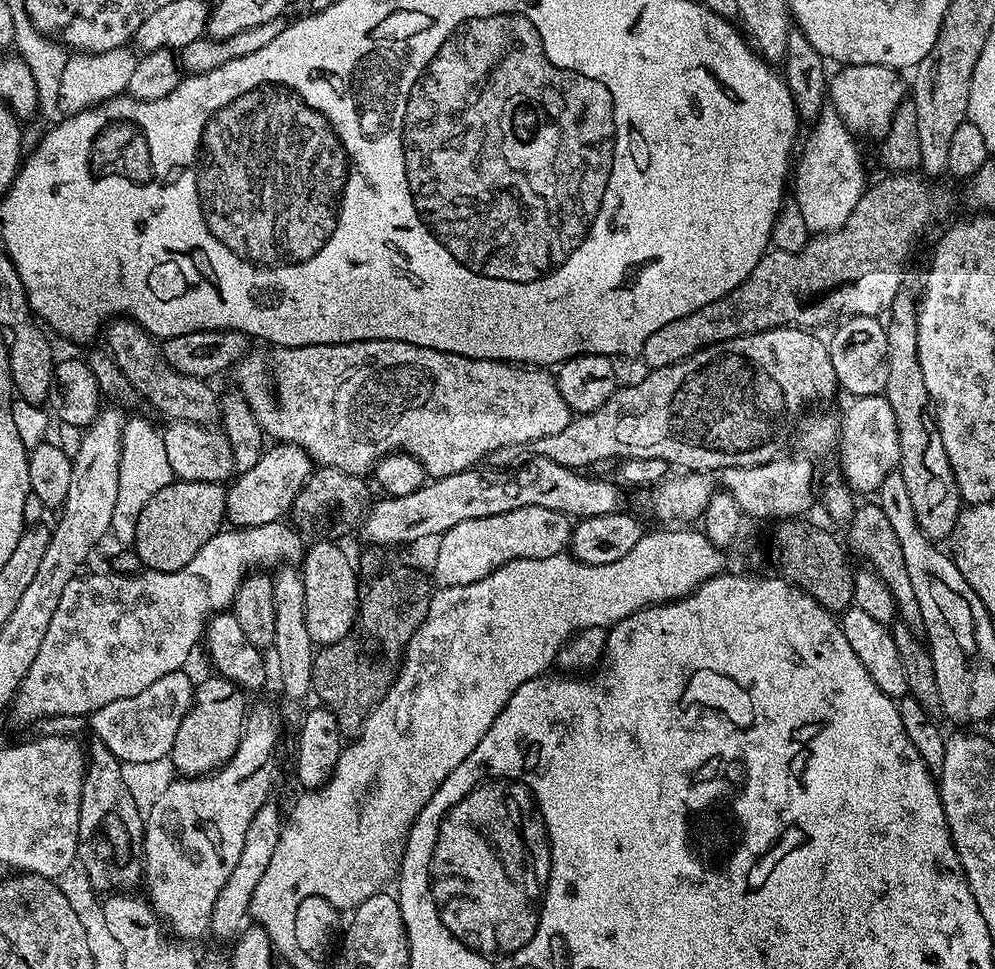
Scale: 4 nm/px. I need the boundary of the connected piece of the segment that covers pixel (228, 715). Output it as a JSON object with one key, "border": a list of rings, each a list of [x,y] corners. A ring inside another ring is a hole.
{"border":[[[212,674],[209,680],[195,685],[192,704],[178,727],[170,755],[170,763],[180,771],[177,773],[181,777],[207,776],[210,772],[217,772],[235,754],[238,742],[244,737],[244,699],[244,689],[219,674]]]}

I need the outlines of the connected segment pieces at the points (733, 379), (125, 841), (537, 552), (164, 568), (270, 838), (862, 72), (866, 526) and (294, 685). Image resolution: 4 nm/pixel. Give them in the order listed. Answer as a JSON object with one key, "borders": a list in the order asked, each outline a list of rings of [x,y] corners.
{"borders":[[[[769,326],[766,330],[746,334],[738,338],[730,338],[726,342],[718,342],[706,346],[702,350],[695,352],[690,358],[680,360],[676,364],[670,365],[669,368],[654,368],[641,378],[637,384],[628,384],[617,387],[616,393],[608,399],[598,410],[585,412],[569,420],[568,425],[558,434],[549,434],[546,438],[538,438],[534,442],[526,442],[515,448],[515,455],[531,458],[541,456],[550,458],[550,462],[558,462],[558,466],[566,466],[577,470],[591,469],[591,464],[600,464],[603,460],[610,460],[614,456],[620,456],[624,460],[638,458],[654,458],[655,460],[665,460],[669,466],[678,467],[680,470],[688,472],[698,472],[701,474],[719,474],[726,468],[745,468],[746,466],[758,466],[771,460],[777,459],[778,451],[776,447],[784,440],[784,435],[788,432],[788,427],[796,420],[796,415],[800,412],[804,400],[808,404],[816,404],[819,400],[828,400],[835,392],[838,392],[834,366],[830,363],[830,350],[827,343],[822,339],[819,340],[812,332],[807,332],[804,326]]],[[[100,740],[91,742],[86,748],[76,855],[98,891],[132,890],[144,874],[144,816],[122,780],[121,762]]],[[[522,506],[490,518],[466,519],[439,537],[433,579],[439,587],[469,585],[488,577],[506,562],[559,556],[571,543],[573,527],[567,515],[544,506]]],[[[174,480],[156,492],[142,508],[132,545],[147,571],[174,573],[182,569],[218,531],[227,517],[224,484]]],[[[271,806],[258,809],[250,822],[250,830],[244,835],[242,854],[238,857],[238,866],[226,878],[226,886],[218,890],[218,898],[214,901],[214,912],[210,914],[208,932],[220,940],[231,941],[245,927],[250,913],[248,906],[252,901],[255,887],[258,886],[262,874],[266,874],[266,866],[270,866],[270,858],[274,858],[274,846],[278,846],[278,838],[282,827],[282,812]]],[[[845,64],[836,68],[827,86],[827,99],[836,108],[842,122],[857,137],[882,138],[900,104],[906,100],[906,84],[900,81],[901,73],[886,65]]],[[[868,502],[865,508],[857,507],[852,514],[848,528],[847,543],[865,560],[865,565],[879,576],[893,595],[893,602],[899,619],[913,630],[923,629],[922,612],[918,606],[918,598],[914,598],[914,586],[910,586],[910,576],[906,574],[906,564],[902,562],[902,548],[898,546],[898,538],[894,538],[894,530],[890,530],[890,522],[886,522],[886,514],[875,502]]],[[[292,566],[279,567],[273,575],[272,589],[275,610],[275,642],[272,650],[276,652],[284,698],[290,705],[296,706],[302,703],[307,695],[311,695],[313,658],[316,653],[306,629],[304,584],[301,573]]]]}

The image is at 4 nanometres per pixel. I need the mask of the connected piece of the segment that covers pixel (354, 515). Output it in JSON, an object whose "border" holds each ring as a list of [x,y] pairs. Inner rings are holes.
{"border":[[[320,466],[298,490],[298,498],[294,498],[290,520],[301,533],[313,532],[316,538],[340,538],[348,536],[359,529],[370,508],[368,500],[369,481],[364,476],[355,476],[337,468]]]}

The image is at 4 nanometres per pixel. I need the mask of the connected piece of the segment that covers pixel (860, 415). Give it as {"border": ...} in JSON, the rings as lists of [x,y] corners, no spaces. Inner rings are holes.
{"border":[[[884,395],[858,396],[838,420],[838,452],[843,479],[853,493],[875,493],[890,473],[897,471],[900,463],[900,439],[894,410]]]}

